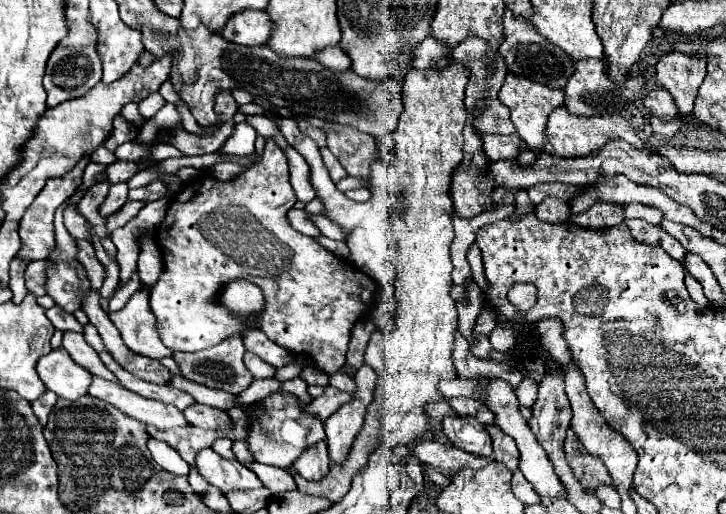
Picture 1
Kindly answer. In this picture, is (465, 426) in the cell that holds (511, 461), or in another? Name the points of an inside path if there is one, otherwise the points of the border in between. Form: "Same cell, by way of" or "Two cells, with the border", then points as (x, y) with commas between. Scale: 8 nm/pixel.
Two cells, with the border (486, 427), (492, 440), (492, 457)

